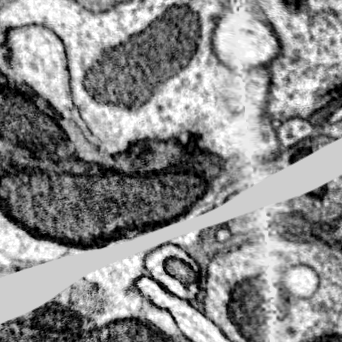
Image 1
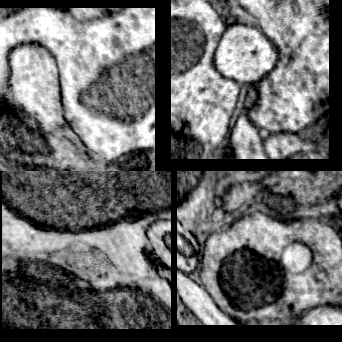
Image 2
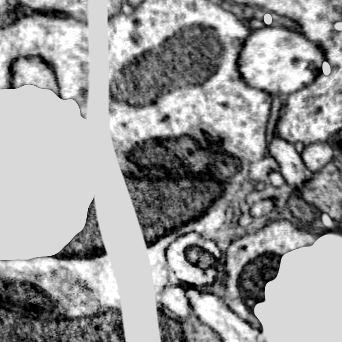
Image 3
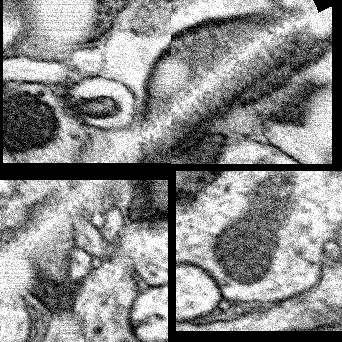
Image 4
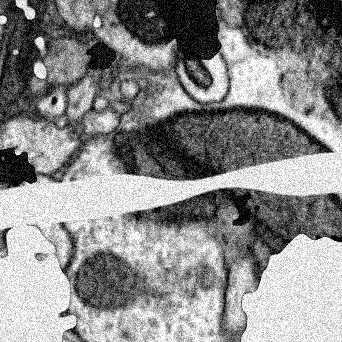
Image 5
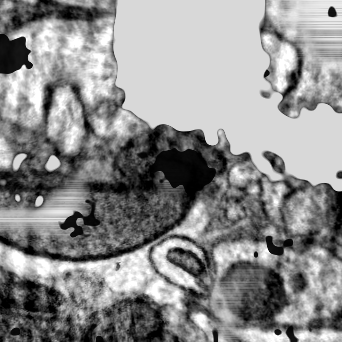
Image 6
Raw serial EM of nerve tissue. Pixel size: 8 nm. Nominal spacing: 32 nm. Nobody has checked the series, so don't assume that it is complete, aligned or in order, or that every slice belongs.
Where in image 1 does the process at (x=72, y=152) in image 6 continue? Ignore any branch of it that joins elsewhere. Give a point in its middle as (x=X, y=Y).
(x=38, y=56)

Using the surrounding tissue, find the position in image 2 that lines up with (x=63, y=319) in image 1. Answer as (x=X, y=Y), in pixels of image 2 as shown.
(x=55, y=275)

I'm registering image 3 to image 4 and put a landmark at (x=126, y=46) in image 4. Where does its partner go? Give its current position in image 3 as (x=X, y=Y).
(x=106, y=288)

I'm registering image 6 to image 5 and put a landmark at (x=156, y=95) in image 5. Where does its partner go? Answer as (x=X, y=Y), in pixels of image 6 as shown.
(x=209, y=219)

